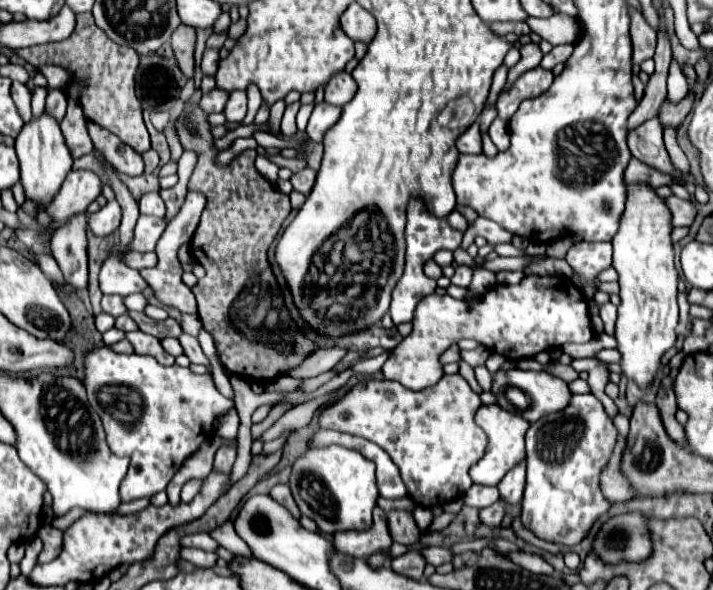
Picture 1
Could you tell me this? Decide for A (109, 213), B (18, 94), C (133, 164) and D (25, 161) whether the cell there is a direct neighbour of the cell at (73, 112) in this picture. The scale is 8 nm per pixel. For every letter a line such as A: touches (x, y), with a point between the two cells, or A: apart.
A: apart
B: apart
C: touches (89, 135)
D: touches (65, 142)

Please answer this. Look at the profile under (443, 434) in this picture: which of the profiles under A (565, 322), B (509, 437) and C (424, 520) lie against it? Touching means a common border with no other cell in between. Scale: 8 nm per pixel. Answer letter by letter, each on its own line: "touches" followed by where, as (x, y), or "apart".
A: touches (414, 390)
B: touches (486, 445)
C: touches (424, 506)

